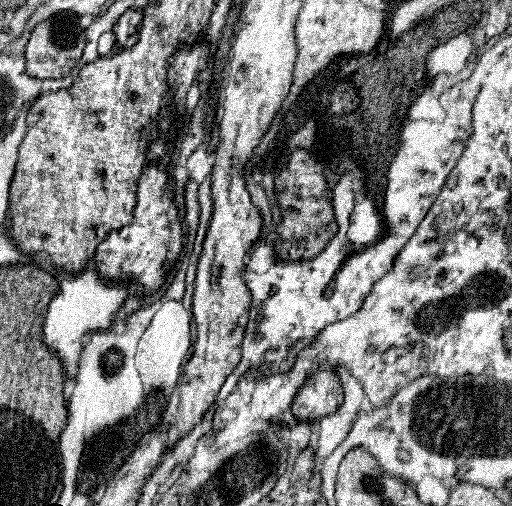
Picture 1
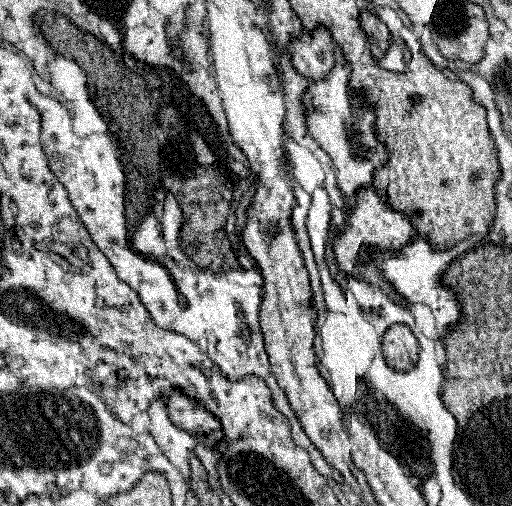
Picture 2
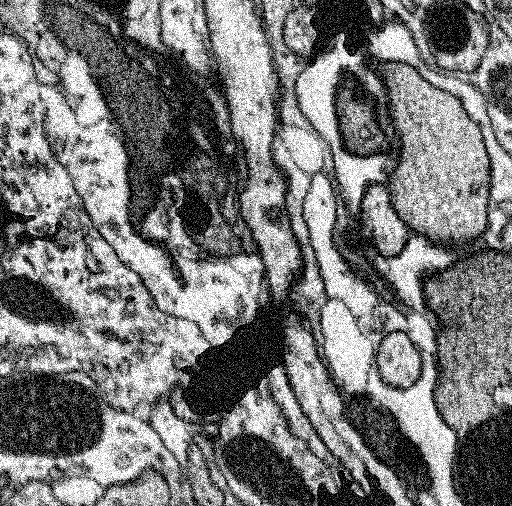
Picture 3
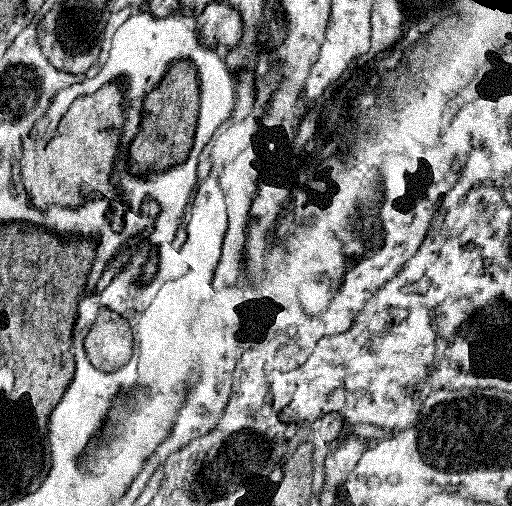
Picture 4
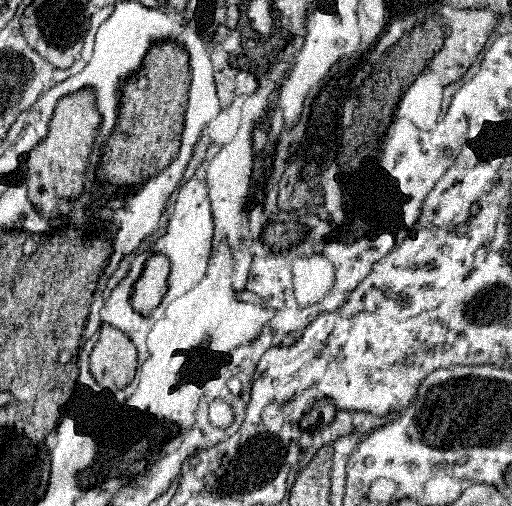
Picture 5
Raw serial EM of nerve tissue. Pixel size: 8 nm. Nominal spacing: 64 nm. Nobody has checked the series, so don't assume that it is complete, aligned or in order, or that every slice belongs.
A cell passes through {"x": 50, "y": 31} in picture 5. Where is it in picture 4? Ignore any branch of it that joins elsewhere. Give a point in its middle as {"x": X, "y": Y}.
{"x": 70, "y": 37}

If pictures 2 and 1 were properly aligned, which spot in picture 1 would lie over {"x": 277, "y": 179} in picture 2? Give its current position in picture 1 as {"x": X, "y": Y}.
{"x": 232, "y": 166}

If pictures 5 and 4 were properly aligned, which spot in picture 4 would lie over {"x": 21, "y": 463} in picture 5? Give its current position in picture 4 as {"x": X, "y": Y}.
{"x": 16, "y": 444}

